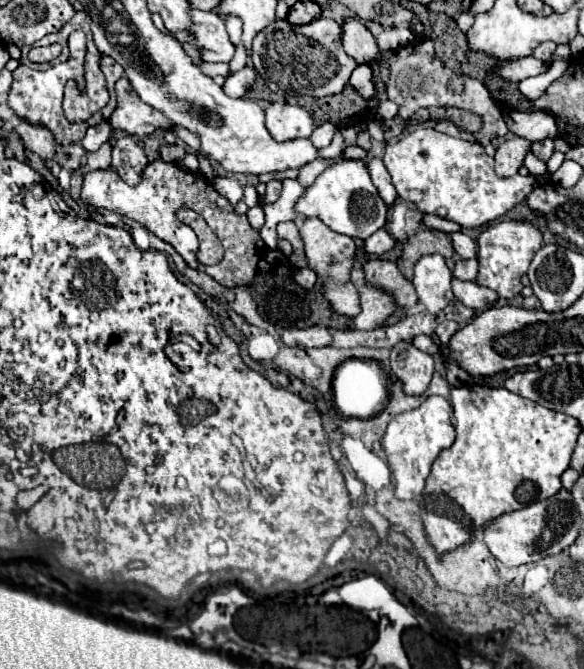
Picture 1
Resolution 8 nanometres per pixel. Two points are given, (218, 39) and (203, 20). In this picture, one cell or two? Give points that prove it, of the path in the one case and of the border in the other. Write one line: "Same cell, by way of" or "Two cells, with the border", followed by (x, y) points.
Same cell, by way of (220, 27)

